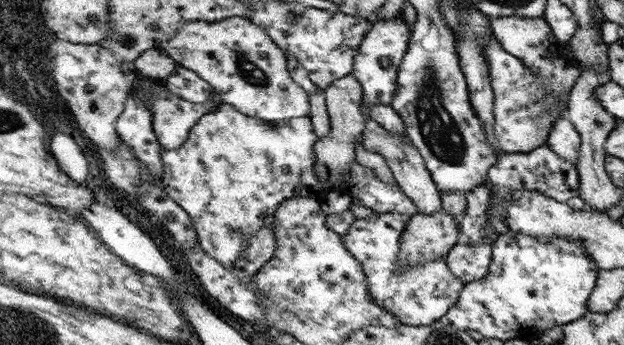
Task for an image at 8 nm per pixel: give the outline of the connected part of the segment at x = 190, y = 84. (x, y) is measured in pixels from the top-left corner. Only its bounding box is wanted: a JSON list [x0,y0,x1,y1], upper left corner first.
[165,66,221,106]

